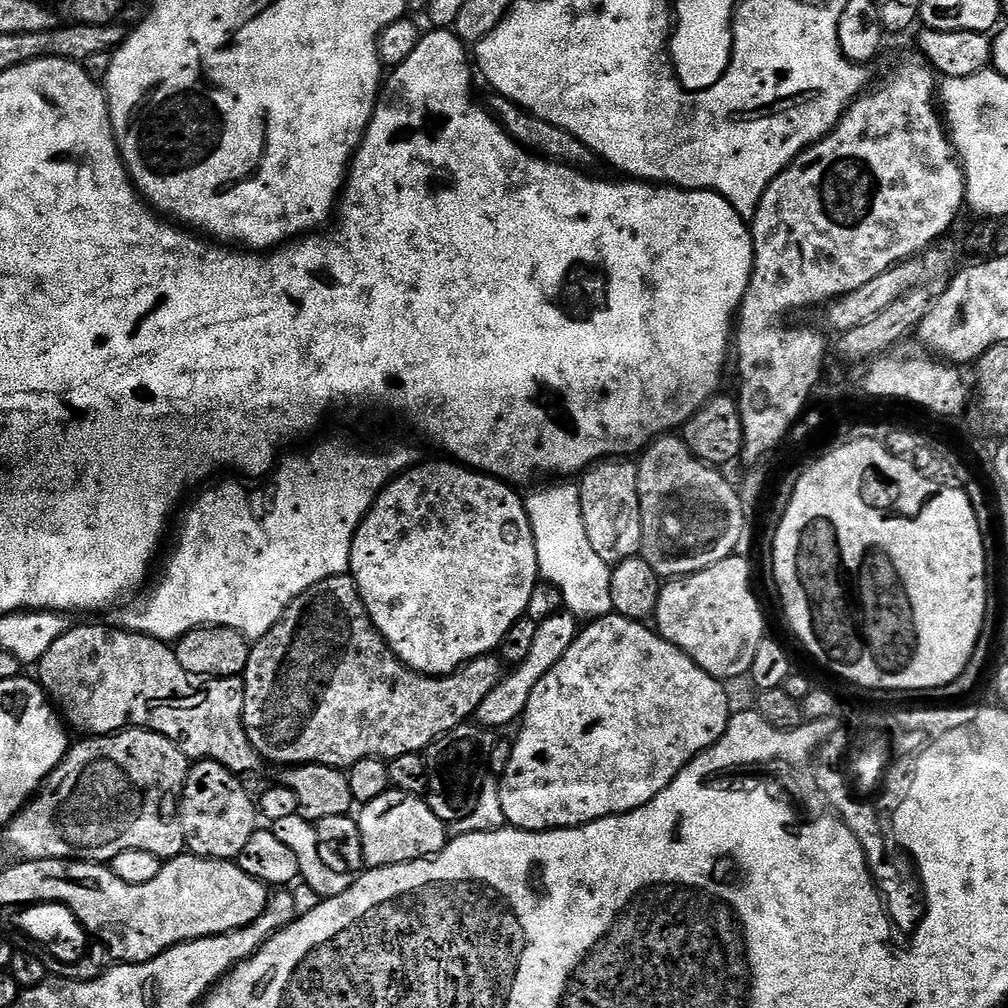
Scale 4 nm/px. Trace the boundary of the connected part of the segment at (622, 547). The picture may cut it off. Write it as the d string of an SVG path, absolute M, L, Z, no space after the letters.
M609 458L592 465L579 477L578 487L582 502L582 522L586 525L586 538L590 538L590 546L610 566L624 560L640 556L642 546L642 506L638 498L638 470L636 464L628 458Z

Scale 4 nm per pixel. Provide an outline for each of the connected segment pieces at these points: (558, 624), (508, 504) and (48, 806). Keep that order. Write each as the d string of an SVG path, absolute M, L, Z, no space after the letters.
M571 614L563 615L548 616L544 621L541 619L537 623L534 644L530 649L530 654L526 657L526 662L515 665L500 681L500 684L494 686L494 690L490 690L490 694L486 694L482 706L478 706L475 715L475 719L484 727L501 730L500 728L506 727L507 724L515 725L523 717L526 706L530 702L530 694L534 694L534 686L538 686L538 682L542 682L544 675L558 663L562 654L566 654L566 650L570 650L576 637L577 617Z
M444 458L439 459L440 460L434 461L433 464L418 465L419 463L417 463L415 466L409 467L407 472L401 472L395 480L389 482L389 484L380 491L379 498L372 503L371 510L365 514L364 521L360 523L358 530L354 534L354 542L352 543L352 549L350 550L350 562L348 563L348 572L350 573L352 580L358 586L358 594L362 598L362 602L366 606L366 610L374 622L374 626L382 634L384 643L390 646L390 650L405 666L412 669L413 672L421 672L423 676L449 676L451 672L457 672L459 668L463 668L464 665L469 664L470 661L478 659L479 656L495 653L497 649L499 649L502 638L506 638L506 630L510 630L510 626L514 626L514 622L521 620L529 611L528 607L532 604L532 595L535 594L536 584L538 585L538 581L540 580L538 550L536 549L536 543L534 542L534 534L532 533L532 527L530 526L528 512L524 508L524 500L522 499L522 496L519 496L519 494L516 493L519 491L517 491L513 485L502 480L497 480L494 476L466 468L459 462L449 462Z
M129 728L122 732L114 732L110 736L94 736L81 740L84 740L81 744L73 743L69 747L68 753L64 755L60 765L40 785L39 792L20 809L14 819L8 821L3 829L5 842L20 855L17 857L24 860L70 860L107 865L118 854L122 854L122 850L146 850L146 854L154 854L161 862L173 860L174 857L181 855L185 851L185 847L180 825L180 791L184 789L190 761L187 756L182 754L182 750L178 750L176 743L162 734L148 731L147 728Z

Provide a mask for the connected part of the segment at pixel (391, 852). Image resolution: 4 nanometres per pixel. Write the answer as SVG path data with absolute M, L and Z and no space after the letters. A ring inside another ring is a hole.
M389 790L359 809L362 854L368 868L409 864L437 856L450 837L443 820L430 810L427 799Z

